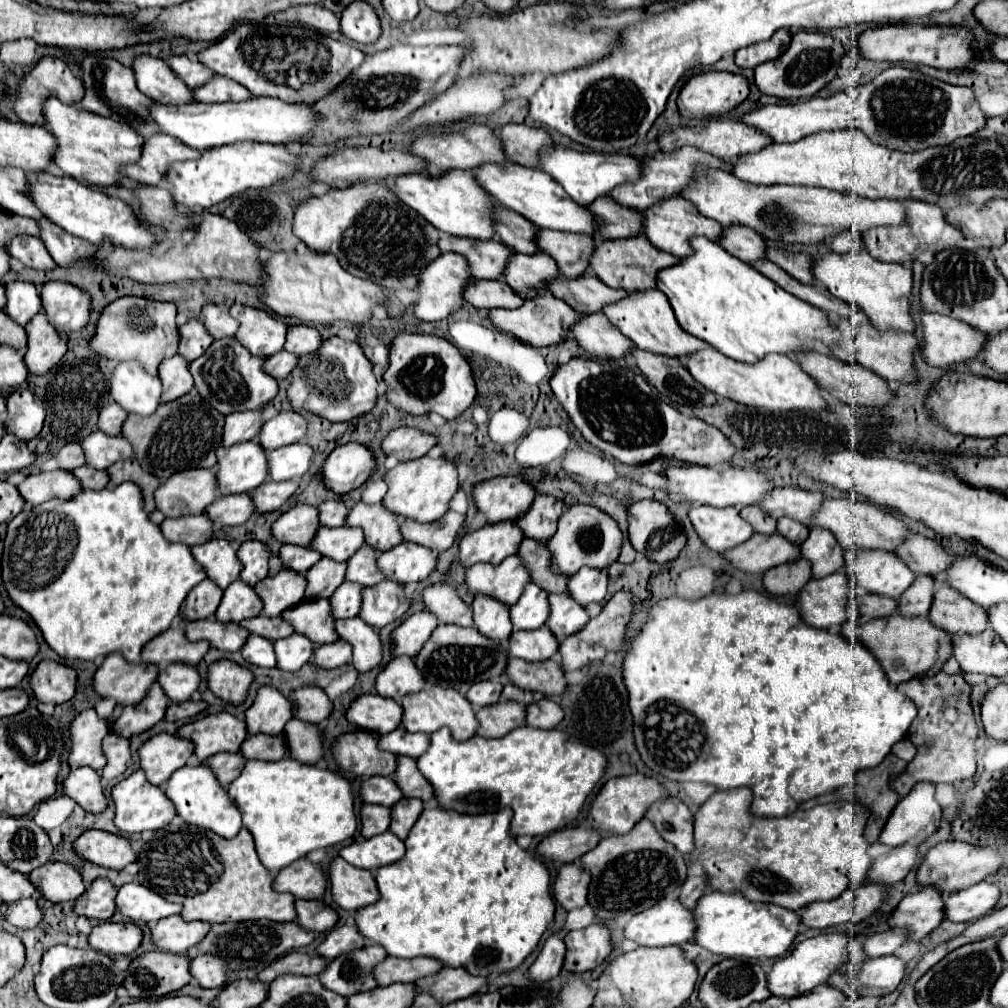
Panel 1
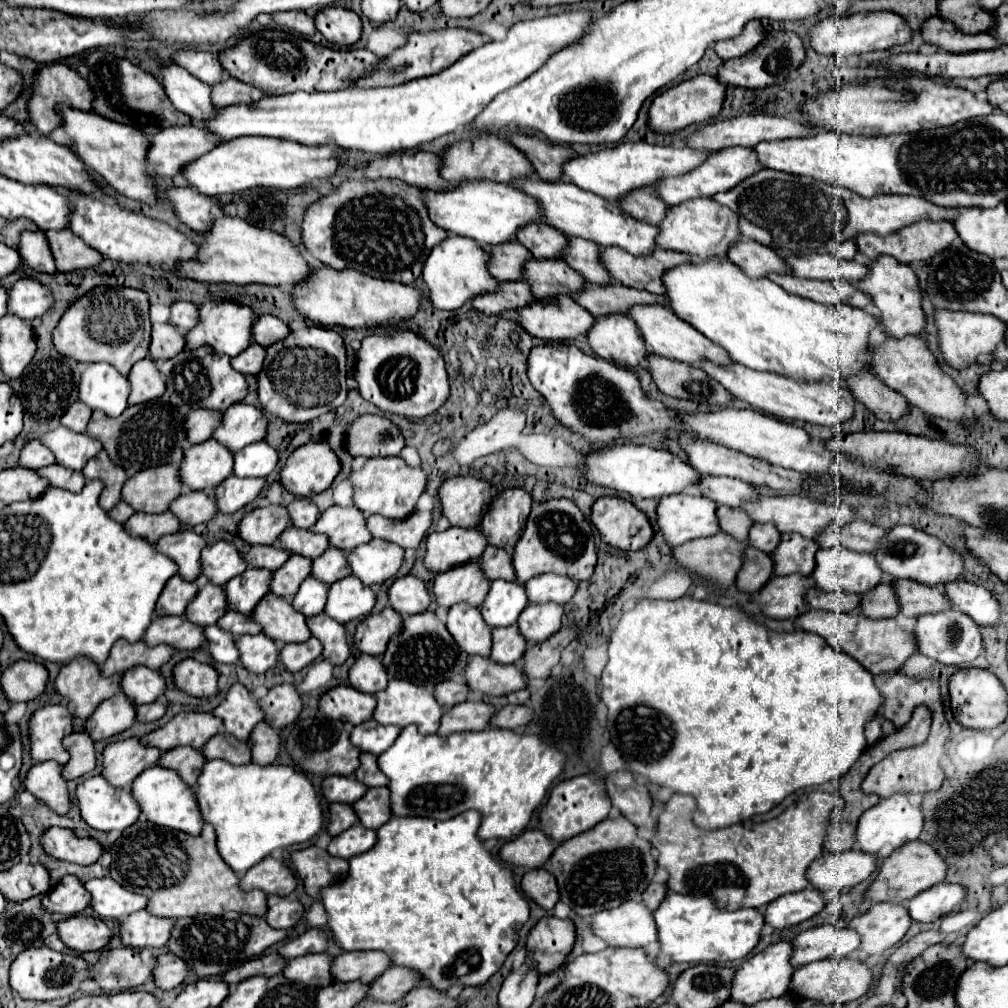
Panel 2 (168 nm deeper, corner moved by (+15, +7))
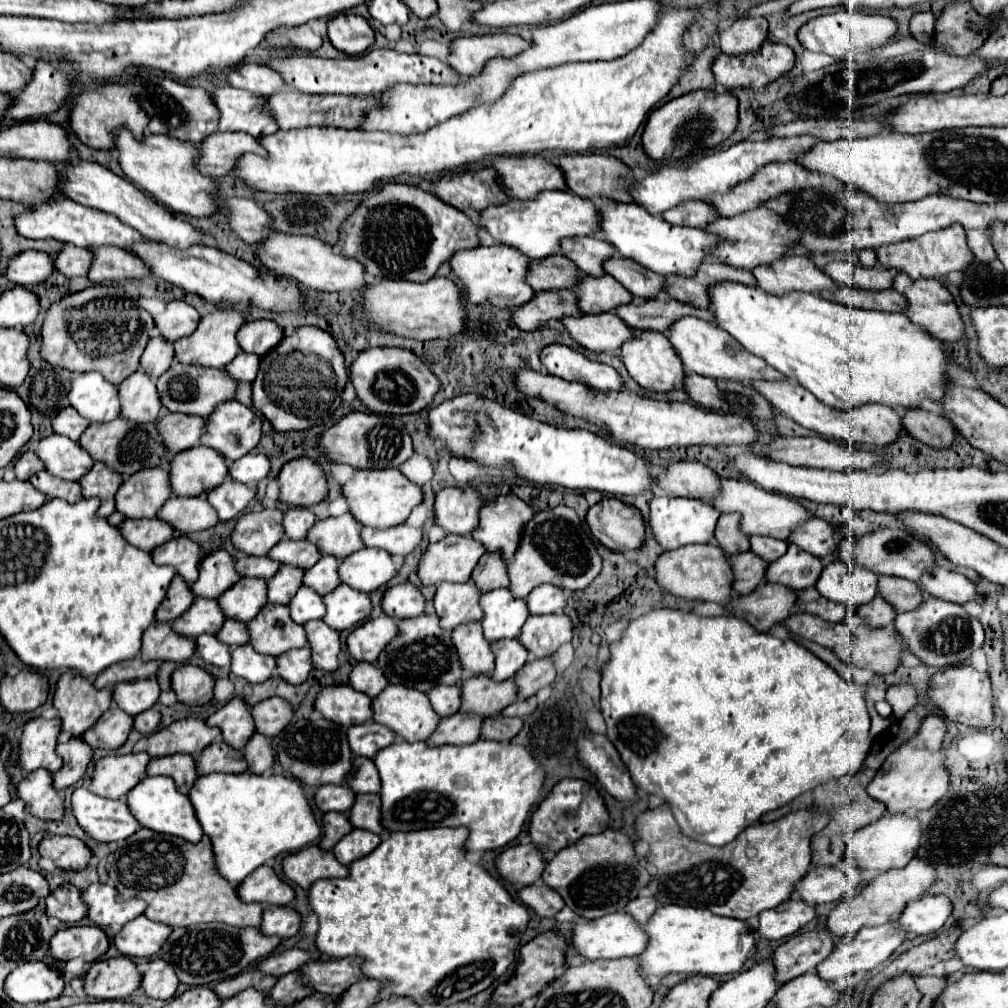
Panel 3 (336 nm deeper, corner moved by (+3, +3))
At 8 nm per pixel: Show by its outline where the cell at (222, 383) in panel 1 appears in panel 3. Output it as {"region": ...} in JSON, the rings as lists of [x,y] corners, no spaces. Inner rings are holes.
{"region":[[[176,360],[172,366],[158,378],[156,382],[158,396],[164,408],[170,412],[182,412],[182,414],[196,414],[196,416],[210,416],[214,412],[214,406],[218,402],[226,402],[234,398],[236,392],[236,380],[232,380],[224,370],[218,368],[204,368],[204,366],[186,366],[178,364]]]}

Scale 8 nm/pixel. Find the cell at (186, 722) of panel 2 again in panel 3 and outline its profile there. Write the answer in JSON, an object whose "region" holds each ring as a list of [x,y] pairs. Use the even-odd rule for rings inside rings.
{"region":[[[186,718],[172,722],[158,732],[144,736],[134,746],[134,752],[146,752],[152,758],[170,754],[200,754],[208,744],[220,738],[218,728],[208,728],[204,720]]]}

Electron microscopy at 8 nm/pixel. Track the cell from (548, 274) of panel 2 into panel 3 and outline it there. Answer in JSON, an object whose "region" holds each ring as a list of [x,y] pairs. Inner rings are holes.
{"region":[[[582,276],[578,304],[586,314],[602,314],[618,308],[620,304],[632,302],[632,294],[612,276]]]}

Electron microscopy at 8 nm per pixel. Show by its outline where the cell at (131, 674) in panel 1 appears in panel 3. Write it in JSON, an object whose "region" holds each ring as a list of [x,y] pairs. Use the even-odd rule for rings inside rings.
{"region":[[[62,672],[52,704],[62,720],[62,732],[78,738],[112,704],[112,690],[96,690],[90,680],[76,676],[74,672]]]}

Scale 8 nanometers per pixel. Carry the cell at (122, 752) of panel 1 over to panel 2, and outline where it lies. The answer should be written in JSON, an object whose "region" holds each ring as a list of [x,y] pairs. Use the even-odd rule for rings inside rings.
{"region":[[[72,732],[64,738],[64,746],[70,752],[70,762],[64,766],[66,780],[76,780],[96,768],[94,740],[86,732]]]}

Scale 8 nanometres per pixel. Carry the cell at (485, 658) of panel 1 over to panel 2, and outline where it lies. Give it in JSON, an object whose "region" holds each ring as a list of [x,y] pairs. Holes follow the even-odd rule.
{"region":[[[432,610],[406,616],[402,632],[392,636],[392,640],[388,642],[388,650],[384,652],[382,658],[390,678],[408,680],[412,684],[420,684],[428,688],[434,688],[438,682],[462,674],[468,660],[470,656],[464,650],[460,650],[456,640],[452,640],[452,634],[446,630],[446,624]]]}

